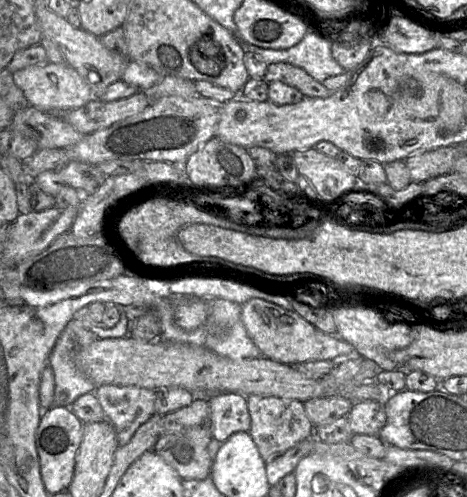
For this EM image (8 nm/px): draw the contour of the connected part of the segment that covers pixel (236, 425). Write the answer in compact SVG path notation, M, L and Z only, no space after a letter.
M240 393L213 394L208 397L212 419L212 437L225 442L232 434L249 432L251 416L247 397Z

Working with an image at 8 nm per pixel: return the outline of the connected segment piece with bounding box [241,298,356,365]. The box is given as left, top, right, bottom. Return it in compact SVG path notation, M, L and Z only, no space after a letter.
M253 298L242 304L241 320L261 355L276 362L296 365L309 361L338 362L354 356L355 348L338 335L320 331L295 311L287 310L262 299Z

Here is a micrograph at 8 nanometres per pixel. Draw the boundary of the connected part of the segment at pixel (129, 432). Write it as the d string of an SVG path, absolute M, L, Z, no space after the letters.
M108 384L97 387L94 393L115 428L119 446L126 445L137 429L155 414L154 390Z

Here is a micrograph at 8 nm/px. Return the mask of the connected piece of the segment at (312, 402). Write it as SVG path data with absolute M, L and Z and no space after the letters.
M328 396L310 399L304 403L304 408L306 415L308 416L309 420L312 422L314 426L315 433L315 428L332 423L340 417L347 416L351 411L353 403L354 402L352 400L345 397Z

